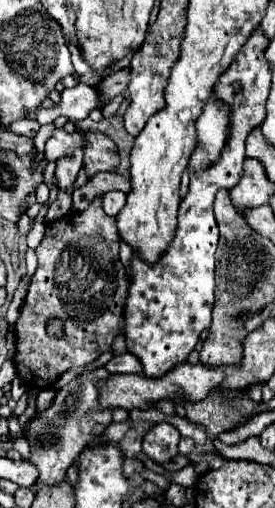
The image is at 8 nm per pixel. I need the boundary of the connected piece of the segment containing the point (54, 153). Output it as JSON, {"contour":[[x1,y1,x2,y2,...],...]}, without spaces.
{"contour":[[55,129,45,143,45,157,47,161,57,161,75,147,83,147,81,133,65,133,63,129]]}

